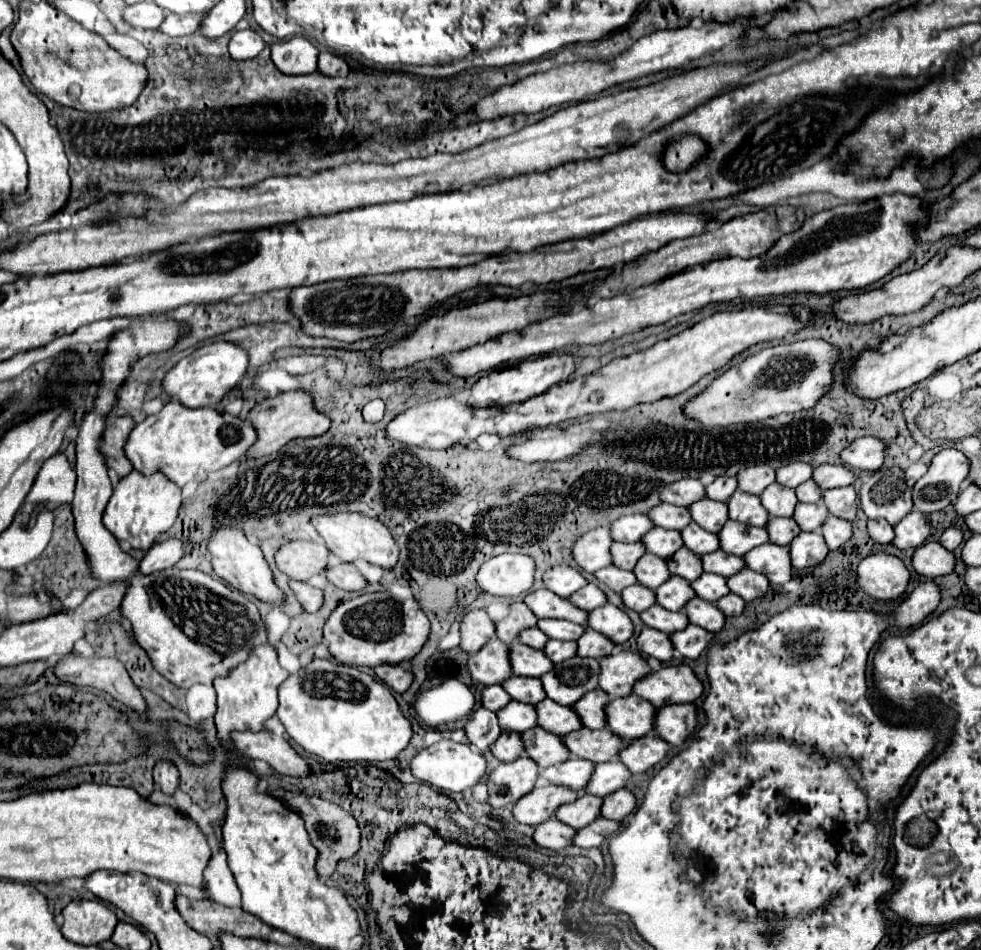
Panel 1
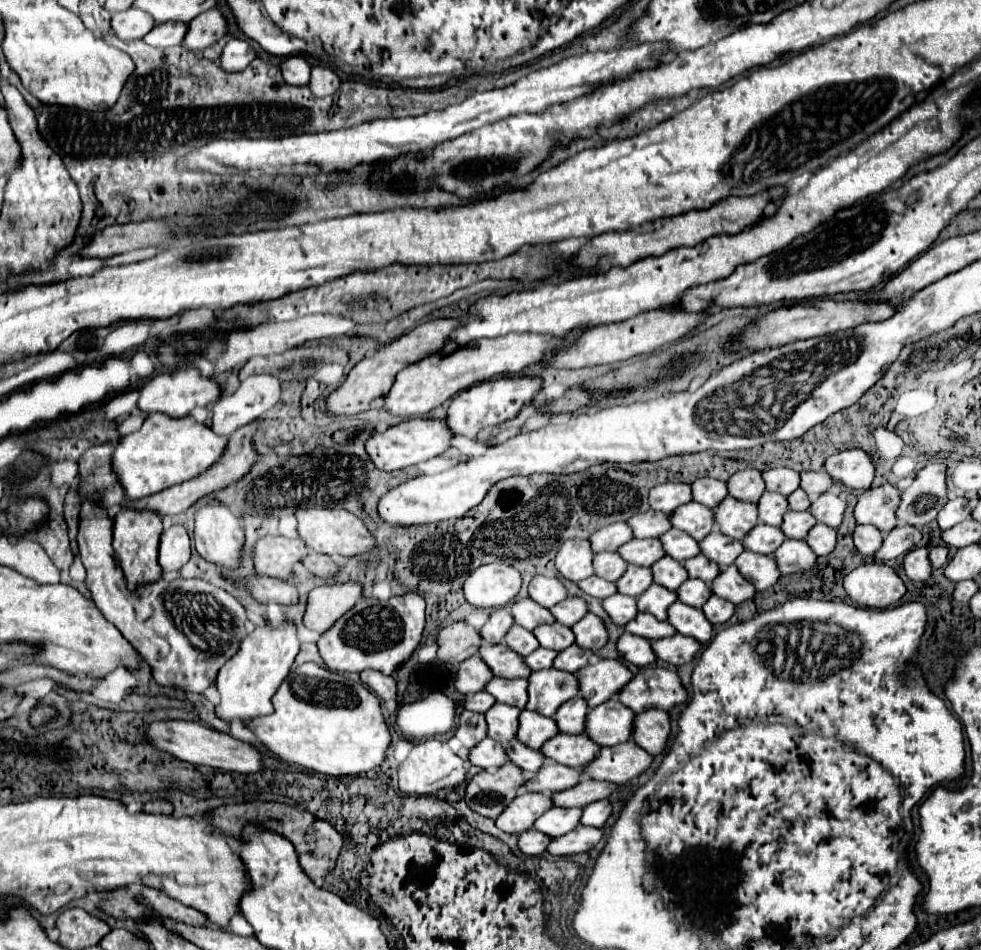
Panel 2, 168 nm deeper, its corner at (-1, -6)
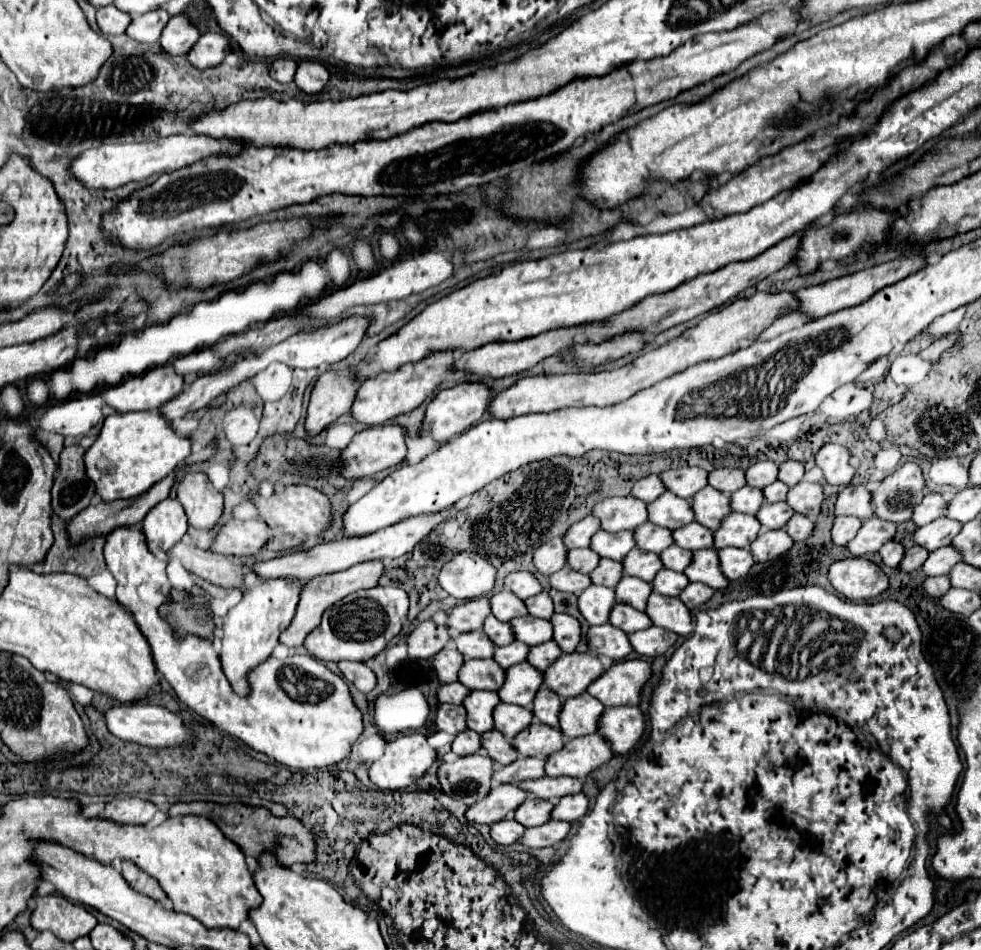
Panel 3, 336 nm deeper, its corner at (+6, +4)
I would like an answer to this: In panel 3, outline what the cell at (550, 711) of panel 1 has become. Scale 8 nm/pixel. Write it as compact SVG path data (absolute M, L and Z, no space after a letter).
M497 704L497 708L493 708L493 726L505 736L507 742L511 742L515 734L529 726L529 722L533 722L533 714L523 706Z

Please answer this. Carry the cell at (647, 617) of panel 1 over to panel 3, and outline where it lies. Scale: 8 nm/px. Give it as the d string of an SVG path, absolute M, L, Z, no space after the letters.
M615 604L609 614L609 624L613 624L615 628L619 628L627 634L633 634L637 630L645 630L651 626L645 612L639 612L629 604Z

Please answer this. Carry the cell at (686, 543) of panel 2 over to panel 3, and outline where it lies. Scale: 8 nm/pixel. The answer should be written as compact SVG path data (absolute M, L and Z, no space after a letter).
M645 522L641 524L641 528L633 530L633 540L635 540L635 546L645 550L645 552L663 552L667 546L673 544L673 538L671 538L671 532L661 528L661 526L655 526L651 522Z

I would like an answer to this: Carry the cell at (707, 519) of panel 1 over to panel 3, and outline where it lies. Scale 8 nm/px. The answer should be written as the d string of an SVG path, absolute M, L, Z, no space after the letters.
M663 492L655 502L647 506L649 512L649 522L675 530L681 528L683 524L693 522L693 510L691 510L691 500L679 498L671 492Z

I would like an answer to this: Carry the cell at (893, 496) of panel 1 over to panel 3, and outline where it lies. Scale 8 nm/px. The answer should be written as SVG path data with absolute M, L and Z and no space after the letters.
M845 486L835 502L835 516L857 516L871 518L873 504L871 494L863 486Z

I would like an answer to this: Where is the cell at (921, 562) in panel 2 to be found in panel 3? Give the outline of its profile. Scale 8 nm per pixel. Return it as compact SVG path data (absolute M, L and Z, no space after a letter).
M887 542L879 548L879 554L881 554L881 562L885 566L891 566L891 568L897 568L901 558L903 558L903 546L899 542Z

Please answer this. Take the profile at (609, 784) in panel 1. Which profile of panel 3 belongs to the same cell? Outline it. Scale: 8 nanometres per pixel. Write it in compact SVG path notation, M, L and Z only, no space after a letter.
M543 776L539 780L525 780L521 784L517 784L521 790L537 796L537 798L543 798L543 800L549 800L549 802L557 802L559 798L563 798L565 794L573 794L573 792L581 792L583 788L583 780L581 778L567 778L567 776L561 776L561 778L549 778L549 776Z

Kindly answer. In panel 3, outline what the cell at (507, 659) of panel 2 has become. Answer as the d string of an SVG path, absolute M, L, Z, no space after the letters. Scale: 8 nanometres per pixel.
M481 630L457 634L453 638L453 642L457 644L457 650L465 658L491 658L493 650L495 650L495 644Z

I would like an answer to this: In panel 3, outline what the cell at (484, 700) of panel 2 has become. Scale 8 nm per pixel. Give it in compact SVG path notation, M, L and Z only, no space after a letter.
M461 682L441 684L441 686L439 686L439 690L437 690L437 700L439 700L439 702L461 704L469 692L471 692L471 690L469 690L469 688L465 688Z

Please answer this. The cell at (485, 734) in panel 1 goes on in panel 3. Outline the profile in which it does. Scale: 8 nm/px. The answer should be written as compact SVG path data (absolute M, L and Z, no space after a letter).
M439 704L435 714L435 726L437 730L443 730L451 736L457 736L463 732L465 726L465 708L457 704Z

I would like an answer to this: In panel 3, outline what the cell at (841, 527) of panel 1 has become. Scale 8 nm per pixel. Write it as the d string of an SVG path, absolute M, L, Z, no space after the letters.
M793 514L793 516L789 518L789 522L785 524L785 532L787 532L793 540L805 540L805 538L813 532L813 528L815 528L815 524L813 524L809 518L799 516L799 514Z

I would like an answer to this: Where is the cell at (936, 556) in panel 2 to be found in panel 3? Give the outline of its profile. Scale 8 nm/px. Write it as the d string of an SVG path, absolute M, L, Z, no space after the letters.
M913 546L909 550L905 550L905 556L901 560L901 564L897 566L897 570L901 572L913 572L917 568L921 568L921 564L927 560L929 552L925 548L919 548L919 546Z

